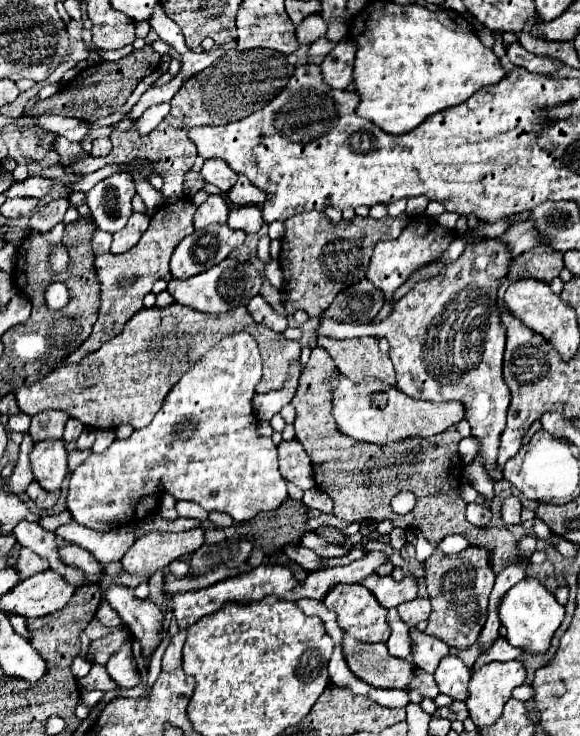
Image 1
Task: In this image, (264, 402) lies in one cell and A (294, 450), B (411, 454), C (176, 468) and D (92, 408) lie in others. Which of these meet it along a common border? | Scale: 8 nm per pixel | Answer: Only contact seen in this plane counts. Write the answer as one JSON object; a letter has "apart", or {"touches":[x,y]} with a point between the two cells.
{"A":"apart","B":{"touches":[297,386]},"C":{"touches":[252,408]},"D":{"touches":[284,383]}}

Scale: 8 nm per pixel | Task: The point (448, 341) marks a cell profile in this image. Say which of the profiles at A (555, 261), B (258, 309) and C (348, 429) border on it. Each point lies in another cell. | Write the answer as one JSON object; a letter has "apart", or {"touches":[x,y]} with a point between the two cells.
{"A":{"touches":[508,266]},"B":"apart","C":{"touches":[432,401]}}

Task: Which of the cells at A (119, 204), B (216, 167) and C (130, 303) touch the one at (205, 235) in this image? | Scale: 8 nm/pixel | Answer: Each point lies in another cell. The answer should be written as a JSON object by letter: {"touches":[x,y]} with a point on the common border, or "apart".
{"A":"apart","B":"apart","C":{"touches":[174,249]}}

